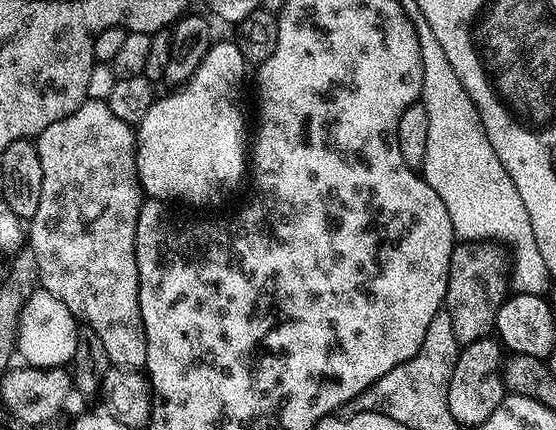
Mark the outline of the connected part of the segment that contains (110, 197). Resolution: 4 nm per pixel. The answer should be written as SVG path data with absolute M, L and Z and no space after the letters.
M87 98L75 112L68 114L68 118L60 118L60 122L52 122L52 126L48 126L48 130L44 130L36 137L44 183L40 190L40 206L33 218L28 221L28 245L36 254L41 287L48 294L60 298L60 302L64 302L64 306L68 306L68 310L72 310L72 314L78 317L81 323L92 326L92 330L100 338L100 342L104 344L107 358L113 367L124 368L127 372L137 372L146 367L146 335L140 314L138 267L136 266L136 222L144 199L142 186L138 183L138 171L135 168L136 132L131 125L124 123L112 114L105 99L94 99Z

